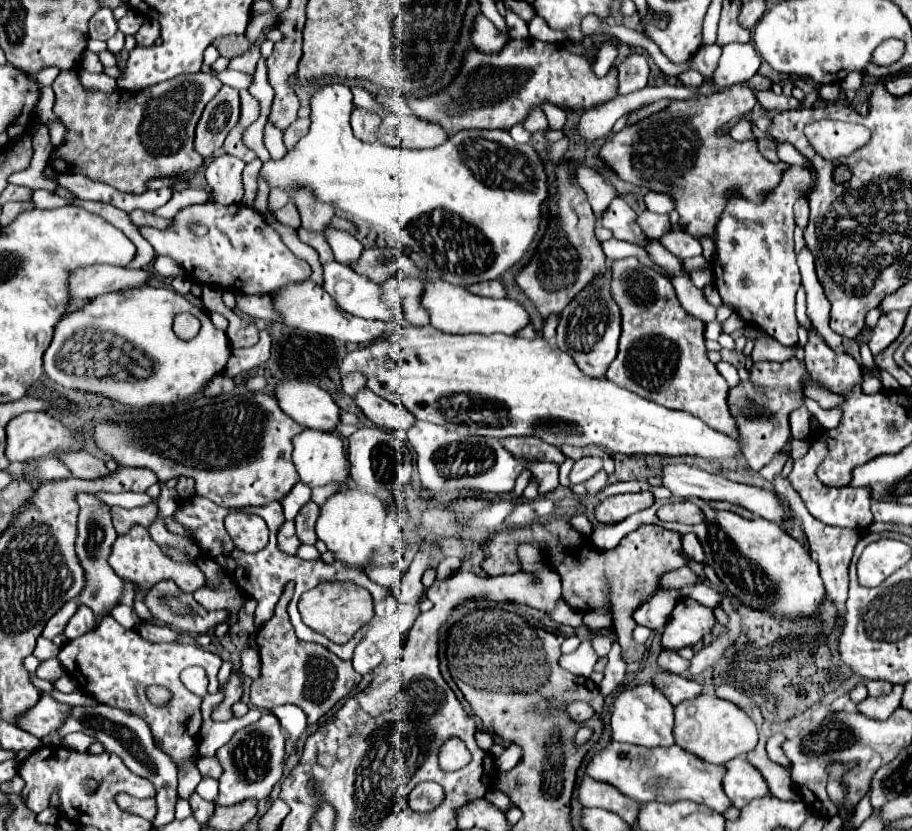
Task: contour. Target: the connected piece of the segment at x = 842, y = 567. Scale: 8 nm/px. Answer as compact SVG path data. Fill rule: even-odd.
M776 476L774 478L774 488L776 488L778 494L782 494L788 500L794 516L798 516L802 520L804 532L806 532L808 542L810 542L810 550L816 554L816 560L818 560L818 566L820 566L820 576L824 580L824 588L826 588L828 596L834 600L838 614L844 614L844 602L846 602L846 594L848 594L848 566L850 566L850 560L852 560L852 554L854 554L854 546L858 544L862 534L858 530L836 528L836 526L826 526L824 522L818 522L812 514L808 514L804 502L798 498L798 494L794 492L794 488L790 486L790 482L786 478Z

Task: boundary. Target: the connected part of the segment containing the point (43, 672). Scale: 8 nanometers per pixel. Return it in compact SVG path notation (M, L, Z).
M52 658L52 660L44 660L38 670L36 670L36 676L42 678L42 680L48 680L48 682L54 682L58 680L60 676L64 676L66 670L62 670L62 664L58 658Z

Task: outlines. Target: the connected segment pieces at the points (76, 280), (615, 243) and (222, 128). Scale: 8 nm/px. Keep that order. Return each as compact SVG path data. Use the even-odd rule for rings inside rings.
M108 264L84 266L80 270L76 268L66 280L72 298L68 310L76 310L80 304L88 302L90 298L96 298L98 294L136 288L146 282L148 282L148 274L144 270L128 270L128 268L118 268Z
M612 237L606 242L602 242L602 250L606 254L607 260L618 260L618 258L626 258L626 256L636 256L642 264L650 266L652 270L658 270L658 266L654 266L654 262L650 262L646 258L646 252L642 248L638 248L636 244L628 244L624 240L616 240Z
M222 86L220 92L206 104L194 136L194 148L202 158L210 158L224 144L226 134L236 126L240 116L238 92Z

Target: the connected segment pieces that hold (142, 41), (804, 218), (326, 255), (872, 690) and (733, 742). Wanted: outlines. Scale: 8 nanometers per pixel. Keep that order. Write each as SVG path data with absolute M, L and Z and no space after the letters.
M146 19L140 30L135 34L137 46L148 47L155 43L160 35L160 25L154 19Z
M800 198L794 204L794 218L800 228L804 228L808 224L808 198Z
M308 232L308 242L304 242L304 244L312 246L318 252L320 264L326 264L326 262L334 260L334 256L330 254L330 246L328 246L328 242L326 242L326 238L324 238L322 232Z
M870 680L870 682L866 682L866 688L868 688L868 696L874 696L874 698L892 692L892 686L882 680Z
M700 694L692 700L680 702L678 706L674 706L674 716L676 716L674 722L676 744L682 750L710 764L724 764L736 756L744 756L758 742L758 730L754 722L738 706L734 706L728 700L720 700L716 696Z

